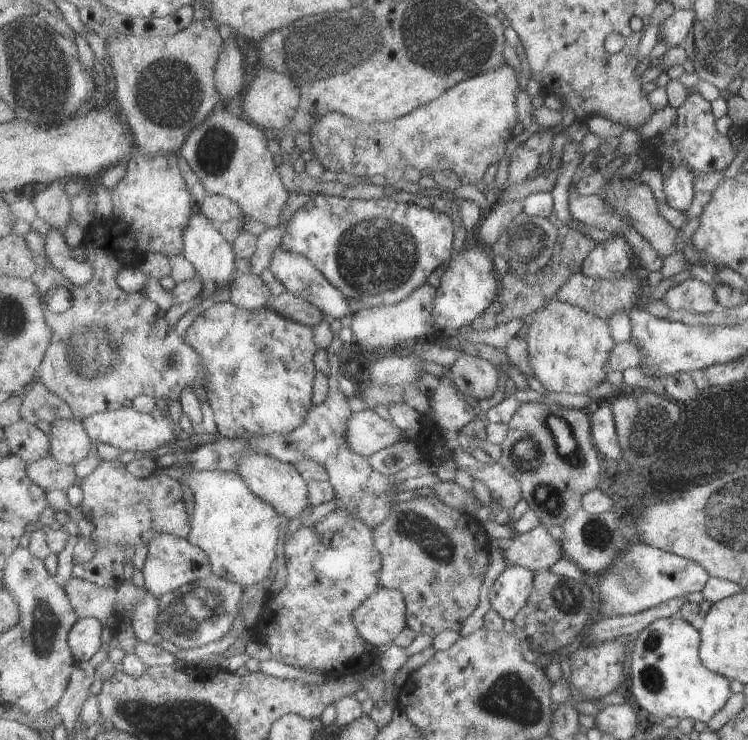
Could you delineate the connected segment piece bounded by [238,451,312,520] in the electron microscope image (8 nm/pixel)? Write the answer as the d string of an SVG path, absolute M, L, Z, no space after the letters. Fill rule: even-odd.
M248 451L243 455L240 462L239 472L258 496L261 496L266 502L274 505L274 508L283 514L289 520L302 518L306 508L311 506L310 484L305 476L298 470L296 465L282 462L274 456L268 456L265 453Z

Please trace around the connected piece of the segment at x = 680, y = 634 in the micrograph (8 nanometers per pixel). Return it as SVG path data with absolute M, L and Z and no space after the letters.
M675 615L652 622L640 632L633 648L632 668L634 668L634 694L638 708L644 708L652 716L662 719L674 717L688 718L695 723L707 723L732 695L730 680L705 667L698 658L701 634L693 625Z

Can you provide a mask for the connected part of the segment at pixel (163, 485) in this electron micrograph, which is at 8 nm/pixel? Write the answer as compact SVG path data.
M118 458L115 461L102 461L96 470L87 477L83 482L85 492L85 501L83 502L82 510L85 512L86 518L92 520L96 525L96 532L93 536L94 540L99 544L99 550L102 547L111 547L112 545L120 545L124 550L130 544L136 546L147 542L152 543L154 539L166 533L172 533L176 536L181 536L183 539L189 539L193 530L192 523L190 524L190 516L186 509L186 500L184 500L184 486L167 476L162 470L155 471L150 477L136 478L123 461L123 458Z

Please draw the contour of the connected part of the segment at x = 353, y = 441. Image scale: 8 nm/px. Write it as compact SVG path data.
M374 409L355 412L349 422L350 444L365 457L372 458L384 448L403 440L406 440L405 432L393 420L384 419Z

